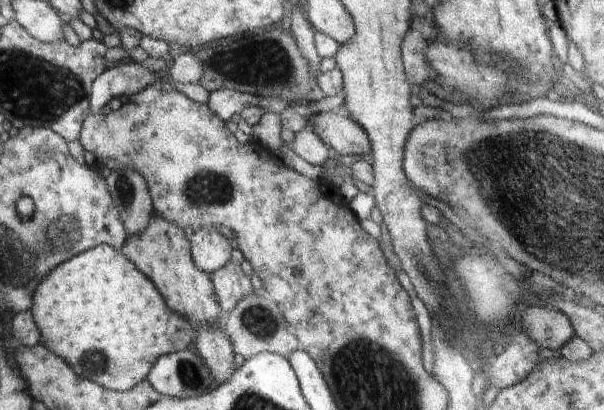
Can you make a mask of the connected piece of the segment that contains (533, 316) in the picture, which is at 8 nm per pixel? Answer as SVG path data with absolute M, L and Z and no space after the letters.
M532 303L522 321L527 335L531 335L540 348L559 351L575 335L570 319L563 312L547 306Z

